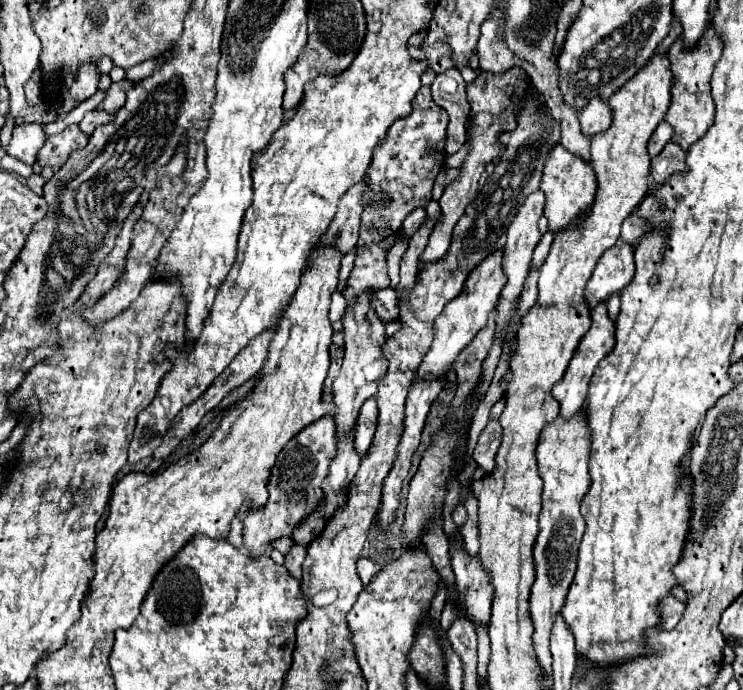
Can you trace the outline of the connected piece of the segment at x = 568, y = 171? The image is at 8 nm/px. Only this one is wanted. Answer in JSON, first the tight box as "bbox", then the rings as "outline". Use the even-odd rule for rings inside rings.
{"bbox":[540,142,596,232],"outline":[[[560,142],[552,146],[548,154],[548,162],[542,172],[542,182],[540,190],[546,194],[546,206],[544,206],[544,216],[548,218],[548,228],[558,232],[564,226],[572,224],[578,220],[592,204],[594,192],[596,192],[596,172],[590,162],[582,160],[580,156],[568,152]]]}

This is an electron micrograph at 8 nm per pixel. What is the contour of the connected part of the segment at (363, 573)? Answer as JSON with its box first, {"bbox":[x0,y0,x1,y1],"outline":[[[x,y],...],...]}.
{"bbox":[356,558,380,584],"outline":[[[360,558],[358,564],[356,564],[356,568],[358,568],[358,576],[360,576],[360,580],[362,580],[364,584],[370,584],[372,578],[376,576],[376,572],[380,570],[380,564],[376,564],[376,562],[368,560],[368,558]]]}

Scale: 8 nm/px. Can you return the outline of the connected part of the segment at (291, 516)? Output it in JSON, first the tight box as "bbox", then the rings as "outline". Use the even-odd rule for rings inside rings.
{"bbox":[244,416,336,558],"outline":[[[324,416],[316,420],[312,426],[304,428],[300,434],[296,434],[288,444],[288,462],[294,468],[272,468],[272,476],[268,480],[268,502],[264,508],[252,510],[244,518],[244,548],[248,550],[248,556],[258,558],[266,554],[270,548],[270,542],[282,536],[290,536],[292,530],[308,516],[312,514],[320,500],[324,498],[322,492],[322,480],[328,474],[328,464],[336,456],[336,440],[334,440],[336,424],[332,416]],[[292,490],[292,492],[290,492]],[[296,490],[296,492],[294,492]]]}

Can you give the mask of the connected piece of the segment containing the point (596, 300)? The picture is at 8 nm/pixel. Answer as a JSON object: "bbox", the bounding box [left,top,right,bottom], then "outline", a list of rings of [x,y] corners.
{"bbox":[584,240,634,310],"outline":[[[618,240],[608,252],[598,260],[586,290],[584,300],[588,310],[594,310],[598,304],[606,302],[612,294],[622,292],[628,280],[632,280],[634,264],[632,264],[632,246]]]}

